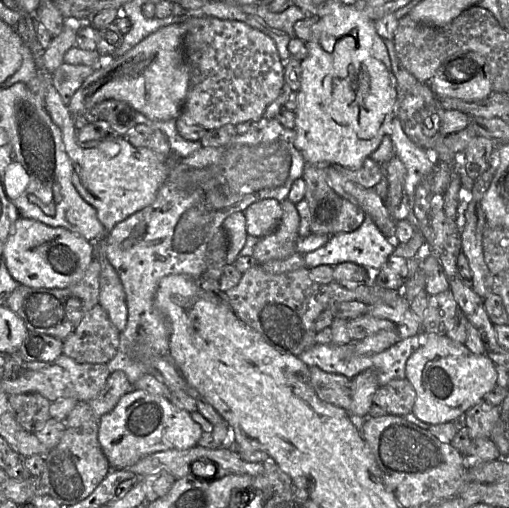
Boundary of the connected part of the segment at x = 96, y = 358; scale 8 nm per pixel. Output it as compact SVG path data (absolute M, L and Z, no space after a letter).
M98 303L63 340L62 354L80 363L107 364L117 352L120 333Z

